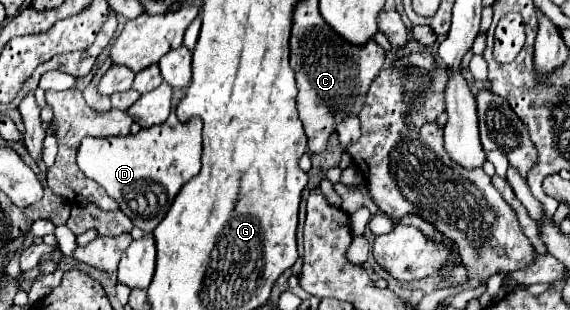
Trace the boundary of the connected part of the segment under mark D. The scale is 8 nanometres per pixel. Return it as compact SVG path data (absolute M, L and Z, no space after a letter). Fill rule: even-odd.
M172 97L171 116L163 124L141 128L137 134L129 136L109 136L109 138L83 138L77 150L79 170L101 184L107 194L119 202L121 212L125 212L135 226L143 232L153 232L155 226L165 218L173 198L179 188L189 182L201 170L201 118L191 118L189 122L179 122L173 114L178 104Z

